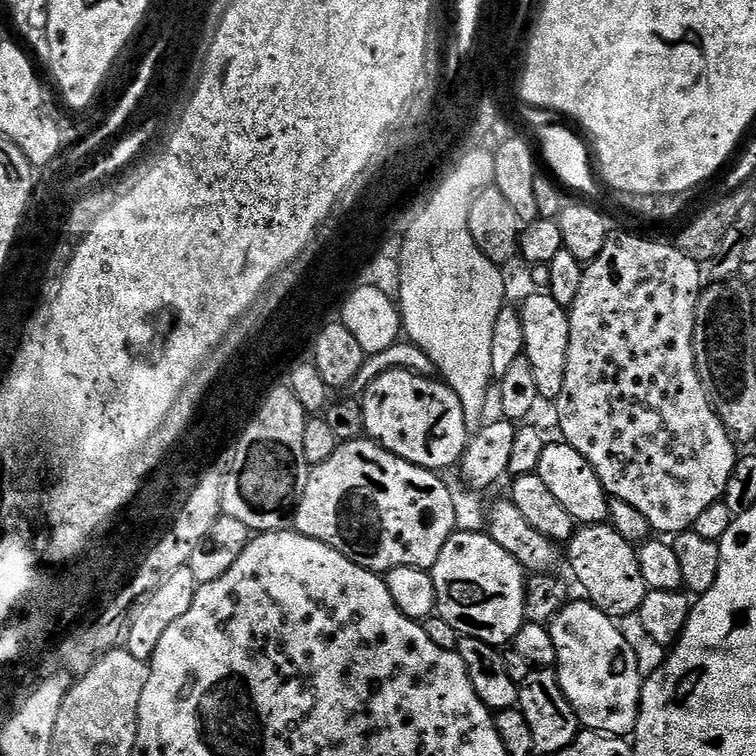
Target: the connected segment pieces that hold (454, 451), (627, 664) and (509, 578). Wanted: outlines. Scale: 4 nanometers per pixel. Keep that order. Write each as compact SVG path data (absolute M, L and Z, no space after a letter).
M395 368L362 392L364 431L386 450L419 467L443 470L461 463L468 446L470 417L458 394L436 378Z
M573 599L565 604L564 609L557 614L556 619L550 625L552 642L558 646L559 655L561 657L576 656L576 668L559 669L560 685L564 696L572 703L572 708L580 717L580 723L585 729L593 728L590 730L596 734L627 737L635 733L636 720L640 716L642 687L640 660L636 657L631 642L620 633L620 628L616 625L619 623L587 599L579 599Z
M457 530L449 538L430 569L436 590L435 615L442 617L458 634L464 632L489 646L511 645L524 627L526 571L492 536Z

